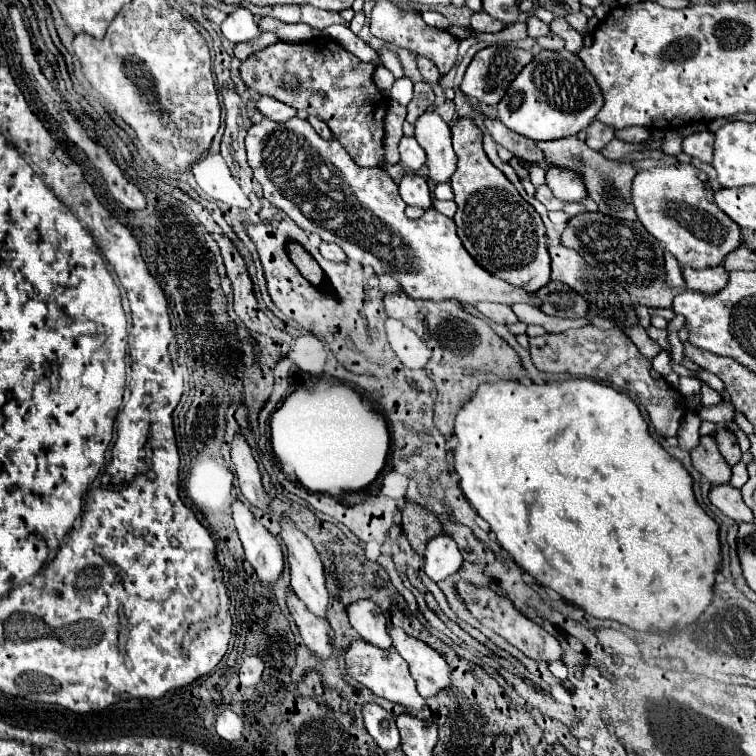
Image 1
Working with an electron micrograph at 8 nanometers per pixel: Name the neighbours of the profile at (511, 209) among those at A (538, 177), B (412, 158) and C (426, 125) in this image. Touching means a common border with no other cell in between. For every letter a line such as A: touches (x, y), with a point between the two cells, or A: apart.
A: apart
B: apart
C: touches (454, 153)

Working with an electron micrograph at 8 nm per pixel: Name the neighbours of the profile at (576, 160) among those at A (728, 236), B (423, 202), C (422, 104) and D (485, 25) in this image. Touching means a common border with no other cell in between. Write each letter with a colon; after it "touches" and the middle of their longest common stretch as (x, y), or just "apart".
A: touches (631, 197)
B: apart
C: apart
D: apart

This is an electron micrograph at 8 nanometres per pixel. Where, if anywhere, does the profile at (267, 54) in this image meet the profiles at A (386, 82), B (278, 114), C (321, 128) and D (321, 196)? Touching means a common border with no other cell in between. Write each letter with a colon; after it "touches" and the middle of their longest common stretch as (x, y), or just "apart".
A: touches (376, 86)
B: touches (280, 101)
C: touches (324, 123)
D: touches (351, 157)

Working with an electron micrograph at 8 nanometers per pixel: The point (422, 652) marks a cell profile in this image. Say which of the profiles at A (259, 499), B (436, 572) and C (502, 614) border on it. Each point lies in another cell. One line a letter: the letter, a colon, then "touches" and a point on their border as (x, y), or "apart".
A: apart
B: apart
C: apart

